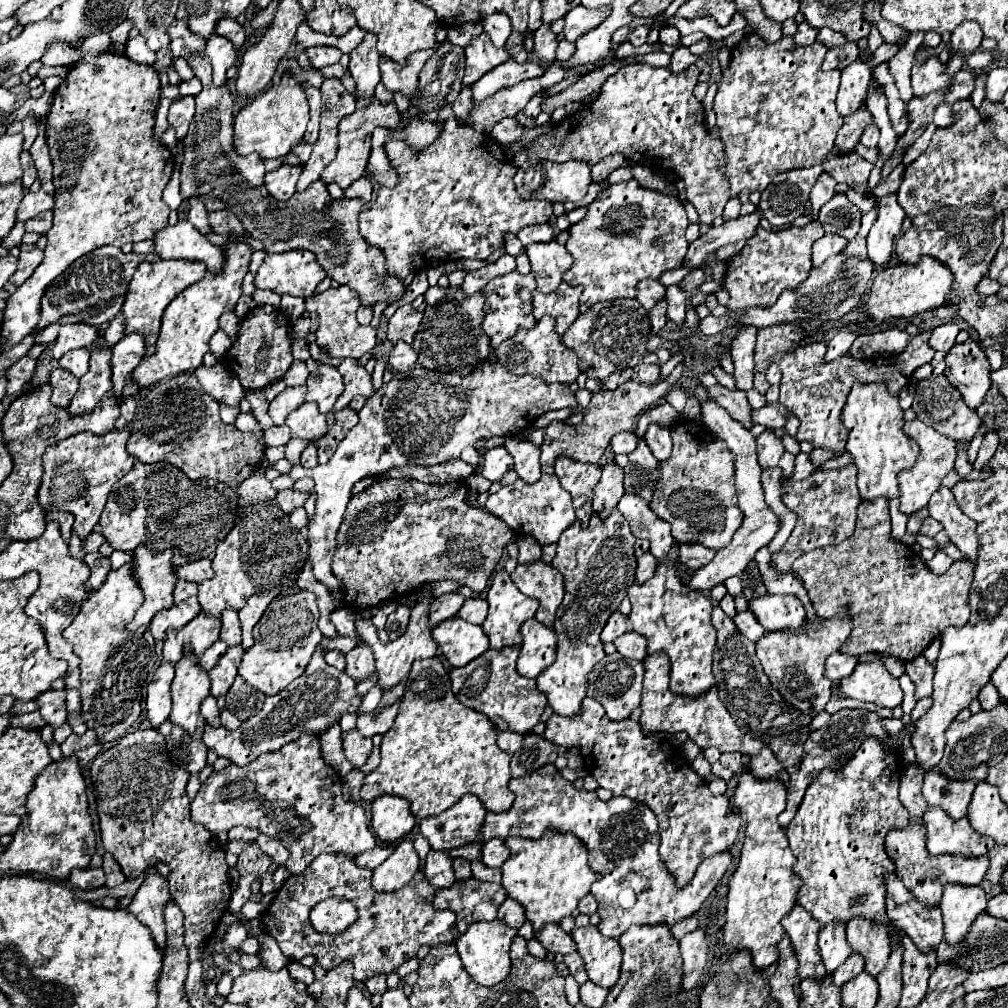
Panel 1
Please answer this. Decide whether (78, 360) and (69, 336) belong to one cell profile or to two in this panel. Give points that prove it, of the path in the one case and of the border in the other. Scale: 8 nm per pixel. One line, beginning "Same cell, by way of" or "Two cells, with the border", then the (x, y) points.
Two cells, with the border (57, 360), (61, 359), (66, 353), (68, 353), (68, 351), (74, 349), (88, 348)

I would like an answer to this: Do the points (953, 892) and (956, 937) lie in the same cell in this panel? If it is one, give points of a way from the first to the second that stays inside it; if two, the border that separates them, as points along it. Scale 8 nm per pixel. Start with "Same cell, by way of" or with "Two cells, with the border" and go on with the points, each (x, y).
Same cell, by way of (960, 915)

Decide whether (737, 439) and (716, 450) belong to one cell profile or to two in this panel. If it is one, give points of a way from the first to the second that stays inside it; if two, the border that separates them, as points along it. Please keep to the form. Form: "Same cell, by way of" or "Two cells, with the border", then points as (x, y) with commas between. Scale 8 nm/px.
Two cells, with the border (702, 422), (712, 435), (722, 438), (735, 455), (735, 486), (737, 489), (738, 505), (744, 514), (744, 520), (740, 526)

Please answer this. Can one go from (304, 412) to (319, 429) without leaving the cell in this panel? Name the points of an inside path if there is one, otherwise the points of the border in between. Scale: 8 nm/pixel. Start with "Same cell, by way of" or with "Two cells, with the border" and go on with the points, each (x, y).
Same cell, by way of (309, 422)

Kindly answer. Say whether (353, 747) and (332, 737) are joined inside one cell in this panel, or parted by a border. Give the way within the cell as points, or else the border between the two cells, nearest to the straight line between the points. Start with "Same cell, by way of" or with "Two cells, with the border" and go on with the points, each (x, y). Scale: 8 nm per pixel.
Two cells, with the border (343, 732), (342, 747), (344, 750), (344, 755), (348, 758), (348, 761), (350, 761), (350, 763), (353, 763), (357, 768)

